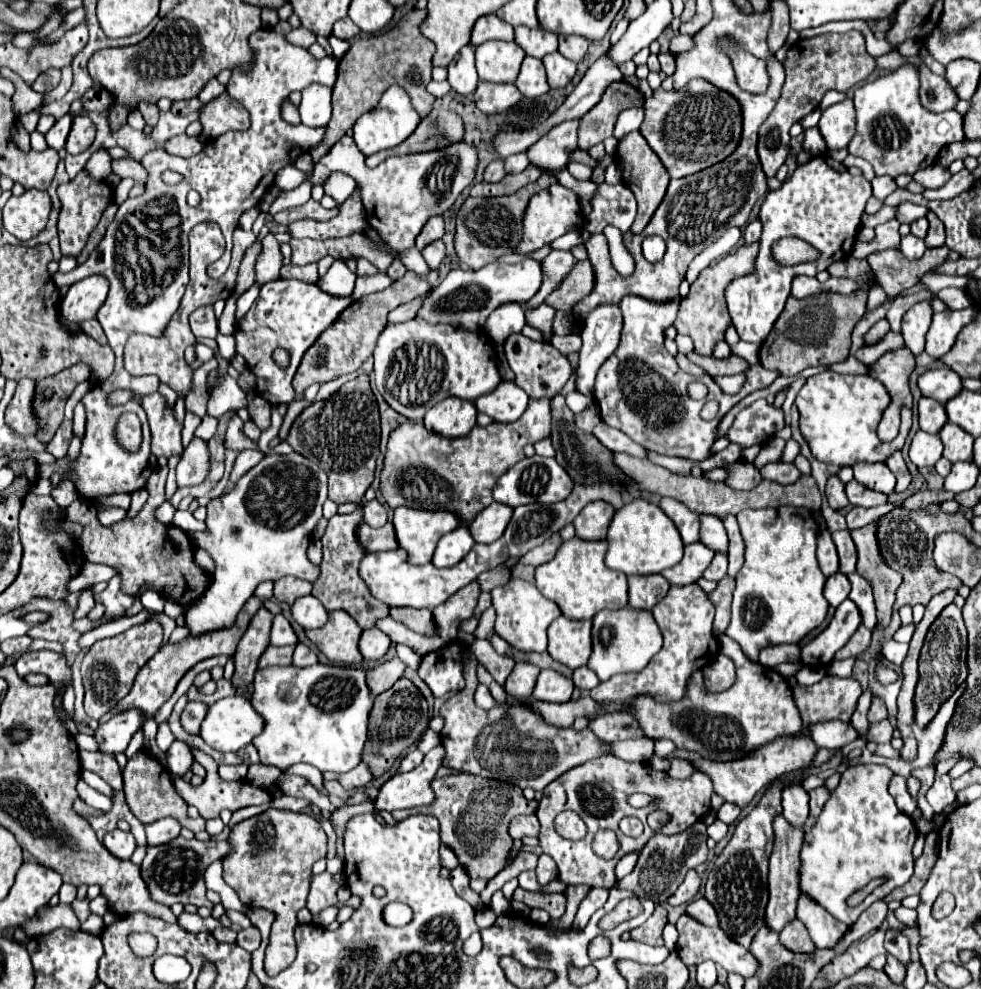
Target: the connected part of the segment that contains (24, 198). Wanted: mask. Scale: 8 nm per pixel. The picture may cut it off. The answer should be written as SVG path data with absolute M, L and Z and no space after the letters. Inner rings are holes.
M25 190L21 196L11 196L3 208L3 228L19 240L37 236L51 212L51 198L43 190Z

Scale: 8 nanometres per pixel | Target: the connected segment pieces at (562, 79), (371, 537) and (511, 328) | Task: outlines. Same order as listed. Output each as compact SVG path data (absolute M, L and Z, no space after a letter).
M551 52L543 58L545 70L547 70L547 78L549 78L549 86L551 88L563 88L571 82L571 78L575 76L577 64L567 60L563 54L559 52Z
M363 524L363 526L359 526L359 538L363 538L363 544L367 546L369 552L399 548L399 542L395 538L395 528L391 528L391 526L375 530L375 528L369 528L367 524Z
M507 302L503 306L497 306L485 322L487 334L497 342L505 342L509 334L521 332L523 326L525 326L525 314L521 304L517 302Z

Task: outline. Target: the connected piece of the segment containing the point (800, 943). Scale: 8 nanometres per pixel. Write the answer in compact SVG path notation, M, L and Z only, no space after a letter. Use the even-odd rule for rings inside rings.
M797 918L781 930L779 938L781 938L783 946L787 946L789 950L795 950L795 952L811 952L815 948L815 944L811 942L811 938L807 934L807 928Z

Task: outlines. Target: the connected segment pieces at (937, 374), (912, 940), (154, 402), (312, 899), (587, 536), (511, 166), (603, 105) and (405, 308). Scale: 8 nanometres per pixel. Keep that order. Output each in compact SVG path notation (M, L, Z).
M939 368L939 370L927 370L919 378L919 388L923 396L931 396L933 400L945 404L951 396L957 396L963 390L963 382L955 370Z
M909 926L903 930L903 934L909 938L909 944L911 944L911 960L919 958L917 954L917 944L919 944L919 928L917 926Z
M147 394L139 399L151 426L151 450L155 456L181 454L181 426L175 422L171 410L165 410L165 400L155 394Z
M329 872L313 876L311 892L307 898L307 908L311 910L311 914L319 914L321 910L337 904L337 896L335 896L337 888L339 888L339 884L333 880L333 876Z
M595 500L587 504L573 520L577 530L575 536L583 540L605 540L613 514L615 514L615 508L603 500Z
M525 152L513 154L513 156L509 156L509 158L503 160L503 162L505 162L505 166L507 166L507 174L519 174L519 172L523 172L523 170L529 166L529 158L527 158Z
M613 82L607 86L601 102L595 104L595 110L589 110L589 114L581 120L579 150L587 150L609 138L613 134L617 114L625 108L641 106L643 100L643 94L627 82Z
M415 298L415 300L411 300L409 304L397 306L397 308L387 316L387 320L389 320L389 322L405 322L405 320L411 320L411 318L415 316L415 310L417 310L419 302L421 302L421 300Z

